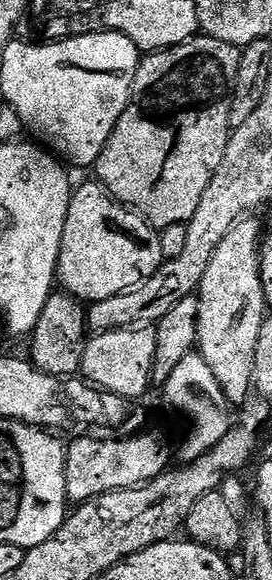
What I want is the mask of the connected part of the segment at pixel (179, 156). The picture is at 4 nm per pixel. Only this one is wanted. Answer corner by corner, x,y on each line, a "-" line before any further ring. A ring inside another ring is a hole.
201,34
164,51
145,54
132,82
128,108
114,125
98,161
95,178
118,203
141,215
151,227
163,229
187,223
194,217
202,193
226,157
232,122
232,89
240,68
241,48

